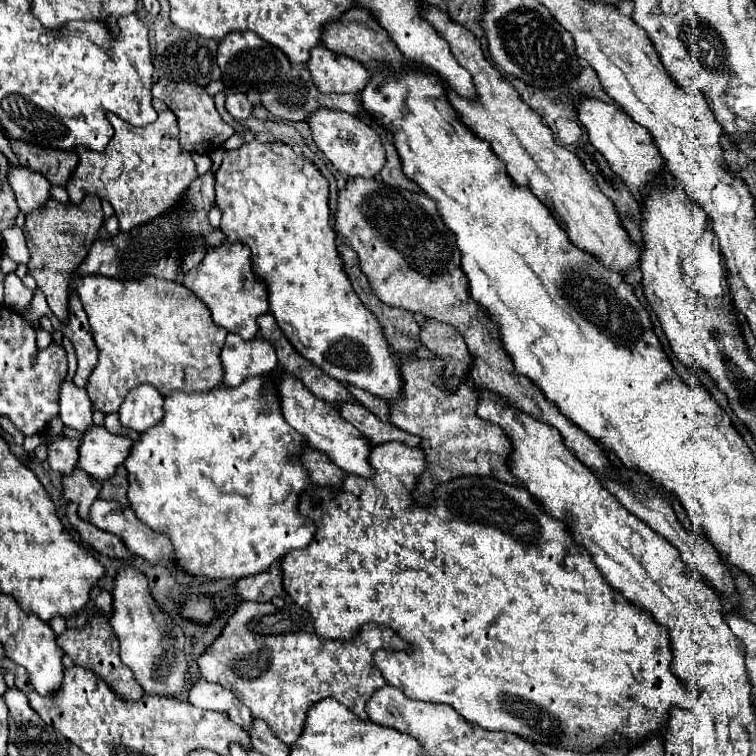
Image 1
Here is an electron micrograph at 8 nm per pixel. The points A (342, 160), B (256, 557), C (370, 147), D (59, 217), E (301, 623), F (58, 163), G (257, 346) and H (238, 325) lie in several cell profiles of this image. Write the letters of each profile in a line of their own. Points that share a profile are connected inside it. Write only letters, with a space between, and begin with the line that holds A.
A C
B
D
E
F
G
H

